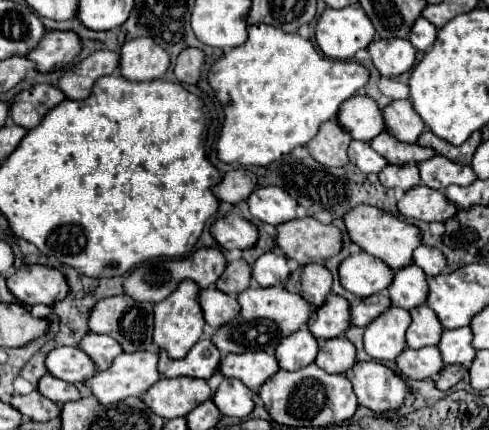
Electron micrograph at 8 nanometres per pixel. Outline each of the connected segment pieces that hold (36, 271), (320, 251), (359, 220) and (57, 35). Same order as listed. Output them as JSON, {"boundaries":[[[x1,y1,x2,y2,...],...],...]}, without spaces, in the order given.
{"boundaries":[[[22,266,8,278,10,292,26,306,54,304,68,296,70,288,64,274,48,266]],[[312,216,284,222,276,230,276,246,300,266,328,260,342,250,342,232]],[[356,206,344,216,344,222,352,242,356,242,364,252,384,260,394,272,408,266,412,262,412,252,420,246,420,230,414,224,388,216,376,206]],[[54,30,54,32,46,32,42,42,28,54,28,58,36,62,38,72,46,74,68,66,74,60,74,56,80,54,80,50,82,50,82,42,78,34]]]}

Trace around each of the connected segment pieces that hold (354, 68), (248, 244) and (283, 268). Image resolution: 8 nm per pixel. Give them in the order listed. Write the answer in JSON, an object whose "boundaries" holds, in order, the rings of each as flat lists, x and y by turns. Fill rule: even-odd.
{"boundaries":[[[268,24,250,26,248,40,218,60,214,72,208,76,208,82,226,110,218,140,218,158,228,164,240,162,244,166,268,166,280,156,290,154,296,146,306,146,316,136,320,124,334,120,340,104,364,88,370,78,370,72,362,64,354,60,330,60,322,56,310,40,298,34,286,34]],[[228,212,226,216,218,218,212,224,212,236,226,250,230,248,248,250,248,248,254,248,258,242,256,226,234,212]],[[264,252,256,260,256,264,252,268,252,276,254,276,254,280,258,280,260,286,284,284,290,276,288,258,280,252]]]}

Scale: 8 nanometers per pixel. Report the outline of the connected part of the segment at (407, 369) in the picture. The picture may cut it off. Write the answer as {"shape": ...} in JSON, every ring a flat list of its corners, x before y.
{"shape":[[436,346,430,348,420,348,420,350,412,350,406,348,398,358,396,358,398,370,406,376,406,378,414,378,414,380,426,380,426,378,436,378,440,374,440,370,444,368,440,350]]}

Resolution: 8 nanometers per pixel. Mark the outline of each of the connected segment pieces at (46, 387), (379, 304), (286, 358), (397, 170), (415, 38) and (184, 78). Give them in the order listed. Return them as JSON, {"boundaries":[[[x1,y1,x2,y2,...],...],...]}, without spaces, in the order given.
{"boundaries":[[[46,374,40,384,38,384,38,390,40,394,44,394,46,398,50,398,52,402,72,402,72,400,78,400,80,398,80,392,74,384,68,384,68,382,62,382,58,378,54,378,52,374]],[[384,294,368,296,360,304,352,306,352,322,354,322,354,326,368,326,374,318,384,314,384,310,388,310,390,306,392,306,392,302]],[[308,328,290,334,276,348,276,358,280,362,280,368,284,370,300,370,308,366,316,360,316,354,318,354,318,340,312,338,312,332]],[[408,162,408,164,402,164,402,166,386,166,378,176,380,176,380,182,386,188,410,190,416,184,420,184,416,162]],[[418,18,412,32,410,32,410,36,408,36,408,40,412,42,412,46,416,50,428,50,434,44,436,34,438,34,436,26,432,26,426,18]],[[186,48,180,52,176,60,174,74,184,84,196,84,200,80,202,66,204,66,204,52,198,48]]]}

